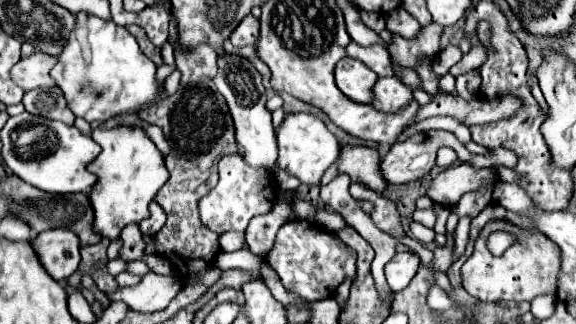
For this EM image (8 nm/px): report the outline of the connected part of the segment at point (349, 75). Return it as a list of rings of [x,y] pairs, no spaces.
[[[346,56],[336,64],[336,84],[354,102],[370,104],[376,80],[378,76],[360,60]]]

